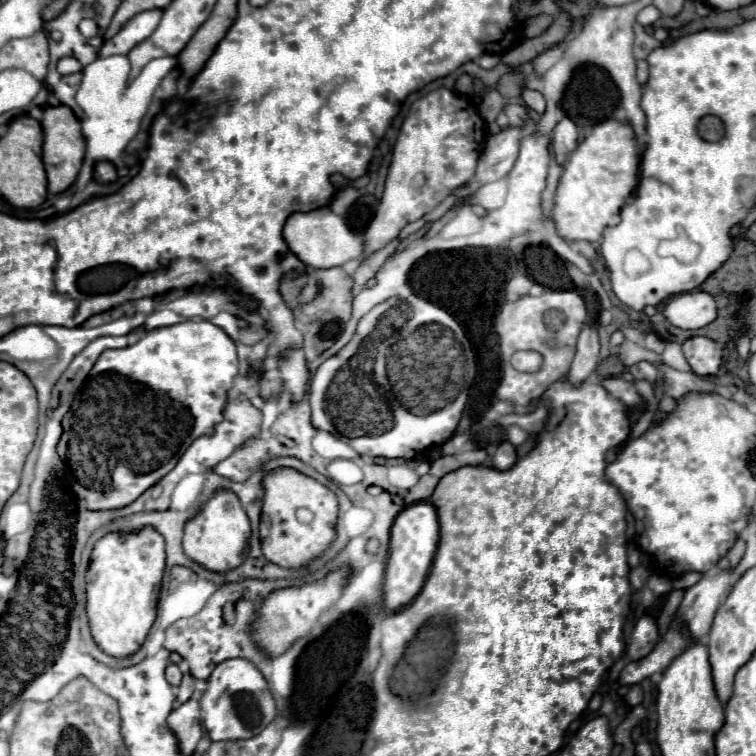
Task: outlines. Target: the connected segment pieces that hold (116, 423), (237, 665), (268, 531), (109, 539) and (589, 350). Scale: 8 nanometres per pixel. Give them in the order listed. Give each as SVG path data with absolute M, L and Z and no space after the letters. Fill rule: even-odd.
M184 320L180 324L172 324L172 326L166 326L166 328L156 328L156 330L150 330L140 342L136 342L134 346L128 346L128 348L122 348L122 350L106 350L98 362L94 364L90 376L86 378L86 382L82 384L82 388L78 390L76 398L74 398L74 404L70 408L70 412L66 414L64 422L68 422L70 426L70 440L68 440L68 452L66 452L66 460L68 460L68 466L70 466L70 472L74 476L74 484L68 484L68 488L72 490L72 494L76 496L76 500L86 508L86 510L116 510L116 508L124 508L128 504L132 504L138 496L142 496L148 488L152 488L154 484L158 484L174 466L176 462L180 460L180 456L188 450L188 446L200 438L200 436L210 436L214 432L214 426L222 420L222 408L224 408L224 402L226 402L226 392L232 388L234 384L234 378L238 374L238 356L236 356L236 346L232 342L232 338L218 326L214 326L212 322L208 320ZM118 464L124 464L128 466L128 478L124 476L124 480L112 480L112 472Z
M230 658L216 666L200 698L202 724L212 740L246 740L260 734L276 718L276 702L264 674L246 658Z
M278 468L264 478L264 506L260 522L260 540L264 556L282 568L302 568L322 556L322 552L336 540L338 498L324 484L304 476L292 468ZM306 508L314 514L310 524L298 520L298 510Z
M150 526L136 534L108 534L96 542L86 572L86 614L94 642L108 656L130 658L144 644L156 618L164 562L164 538Z
M586 322L582 326L582 332L578 336L578 344L576 344L576 356L572 362L572 368L568 372L568 380L572 384L580 384L586 378L590 378L590 374L596 370L598 362L600 362L600 336L598 336L598 328L592 322Z

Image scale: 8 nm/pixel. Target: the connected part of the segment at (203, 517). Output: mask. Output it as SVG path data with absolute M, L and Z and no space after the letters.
M218 492L212 496L204 510L192 518L184 528L184 554L196 564L204 566L210 572L230 572L244 564L246 546L250 540L250 522L242 510L240 500L232 492Z

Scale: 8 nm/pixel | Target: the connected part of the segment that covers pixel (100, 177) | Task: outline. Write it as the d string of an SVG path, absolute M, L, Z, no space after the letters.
M98 162L94 168L94 180L98 184L110 184L116 180L116 168L110 162Z

